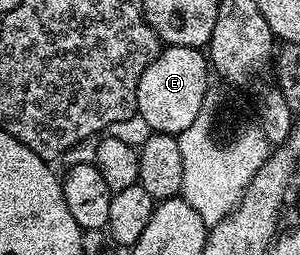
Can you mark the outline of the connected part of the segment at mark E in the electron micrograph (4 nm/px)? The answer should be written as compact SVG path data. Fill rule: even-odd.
M166 46L158 53L156 60L144 68L144 76L140 76L140 88L136 88L137 117L143 118L156 134L177 136L184 132L193 121L198 120L208 97L206 72L208 58L201 49Z

